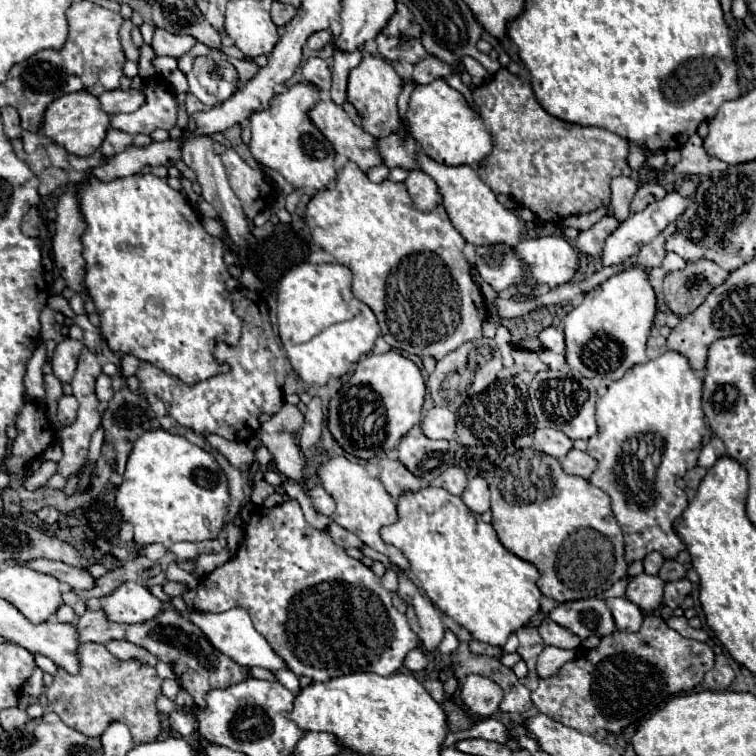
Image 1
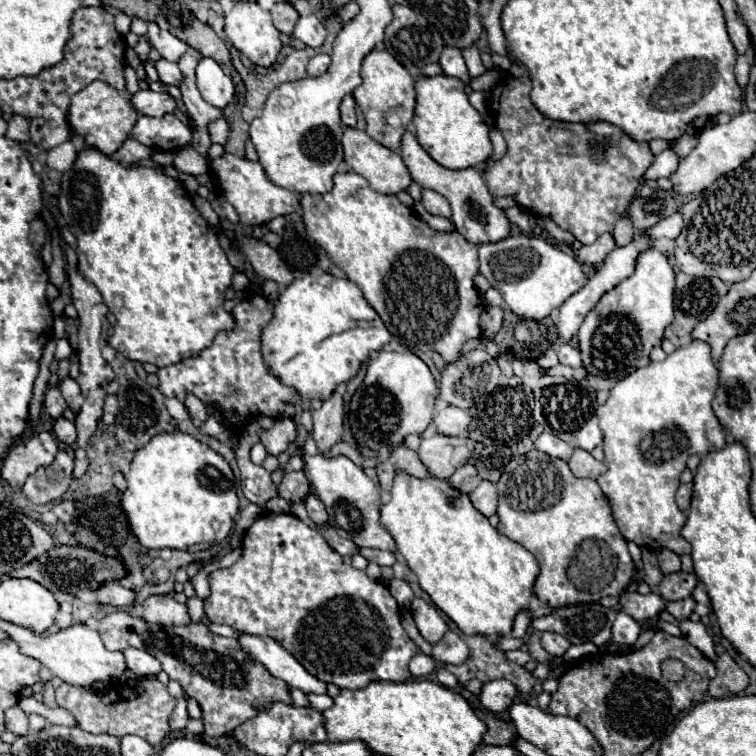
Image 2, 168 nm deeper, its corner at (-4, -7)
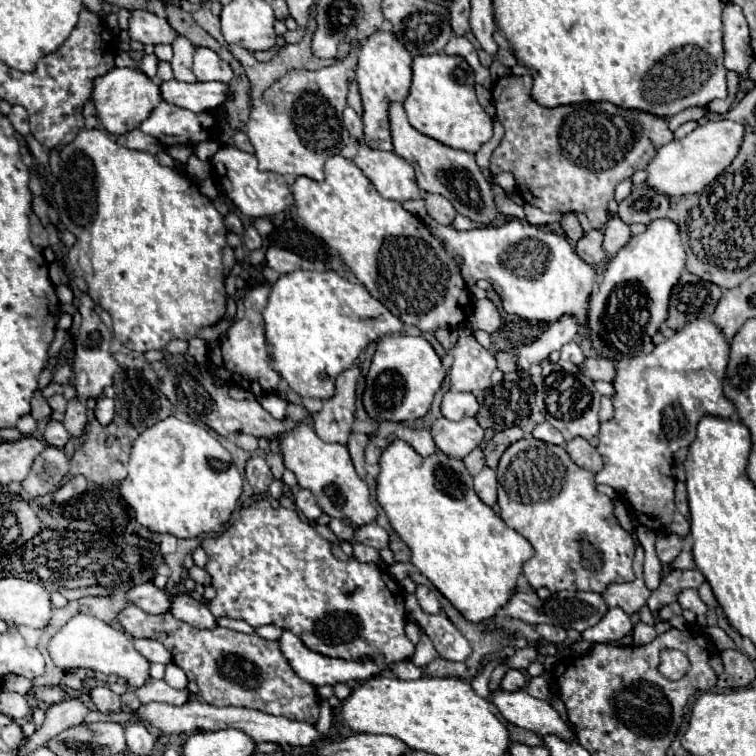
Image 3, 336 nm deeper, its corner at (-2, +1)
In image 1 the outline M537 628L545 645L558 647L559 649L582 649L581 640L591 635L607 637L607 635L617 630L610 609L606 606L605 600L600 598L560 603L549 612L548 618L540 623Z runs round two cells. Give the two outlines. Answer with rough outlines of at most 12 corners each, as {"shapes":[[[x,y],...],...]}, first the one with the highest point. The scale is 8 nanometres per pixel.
{"shapes":[[[600,598],[560,603],[547,619],[581,640],[617,630]],[[552,620],[537,628],[545,645],[582,649],[580,637]]]}

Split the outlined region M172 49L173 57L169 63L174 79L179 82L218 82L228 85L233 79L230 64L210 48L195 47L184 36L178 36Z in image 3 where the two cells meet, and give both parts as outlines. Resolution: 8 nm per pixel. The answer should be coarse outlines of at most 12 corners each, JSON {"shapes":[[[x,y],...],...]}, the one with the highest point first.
{"shapes":[[[184,36],[172,44],[169,62],[175,80],[197,81],[195,46]],[[195,47],[197,82],[228,85],[230,64],[206,47]]]}

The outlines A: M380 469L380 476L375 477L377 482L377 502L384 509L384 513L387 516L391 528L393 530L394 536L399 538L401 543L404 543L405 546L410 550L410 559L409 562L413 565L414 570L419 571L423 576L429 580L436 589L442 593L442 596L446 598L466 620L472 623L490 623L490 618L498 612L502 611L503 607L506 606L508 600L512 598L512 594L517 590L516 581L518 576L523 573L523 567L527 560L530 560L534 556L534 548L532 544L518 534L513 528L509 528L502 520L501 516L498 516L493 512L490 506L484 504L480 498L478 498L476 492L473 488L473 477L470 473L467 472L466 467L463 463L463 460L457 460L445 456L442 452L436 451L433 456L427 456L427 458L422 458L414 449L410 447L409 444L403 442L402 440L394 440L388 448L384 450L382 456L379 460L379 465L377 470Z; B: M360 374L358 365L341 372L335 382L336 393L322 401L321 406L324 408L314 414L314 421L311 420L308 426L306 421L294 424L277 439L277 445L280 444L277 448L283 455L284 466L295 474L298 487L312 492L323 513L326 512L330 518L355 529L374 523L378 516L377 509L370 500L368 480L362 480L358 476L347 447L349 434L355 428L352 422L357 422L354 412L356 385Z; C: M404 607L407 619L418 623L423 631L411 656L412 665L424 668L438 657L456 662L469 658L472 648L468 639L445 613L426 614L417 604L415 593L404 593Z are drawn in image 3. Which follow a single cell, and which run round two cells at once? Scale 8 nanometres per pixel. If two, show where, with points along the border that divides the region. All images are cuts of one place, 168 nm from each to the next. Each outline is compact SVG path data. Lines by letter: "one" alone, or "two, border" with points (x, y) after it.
A: one
B: two, border (311, 422), (315, 433), (325, 442), (342, 443), (346, 446)
C: two, border (422, 633), (429, 639), (439, 656)

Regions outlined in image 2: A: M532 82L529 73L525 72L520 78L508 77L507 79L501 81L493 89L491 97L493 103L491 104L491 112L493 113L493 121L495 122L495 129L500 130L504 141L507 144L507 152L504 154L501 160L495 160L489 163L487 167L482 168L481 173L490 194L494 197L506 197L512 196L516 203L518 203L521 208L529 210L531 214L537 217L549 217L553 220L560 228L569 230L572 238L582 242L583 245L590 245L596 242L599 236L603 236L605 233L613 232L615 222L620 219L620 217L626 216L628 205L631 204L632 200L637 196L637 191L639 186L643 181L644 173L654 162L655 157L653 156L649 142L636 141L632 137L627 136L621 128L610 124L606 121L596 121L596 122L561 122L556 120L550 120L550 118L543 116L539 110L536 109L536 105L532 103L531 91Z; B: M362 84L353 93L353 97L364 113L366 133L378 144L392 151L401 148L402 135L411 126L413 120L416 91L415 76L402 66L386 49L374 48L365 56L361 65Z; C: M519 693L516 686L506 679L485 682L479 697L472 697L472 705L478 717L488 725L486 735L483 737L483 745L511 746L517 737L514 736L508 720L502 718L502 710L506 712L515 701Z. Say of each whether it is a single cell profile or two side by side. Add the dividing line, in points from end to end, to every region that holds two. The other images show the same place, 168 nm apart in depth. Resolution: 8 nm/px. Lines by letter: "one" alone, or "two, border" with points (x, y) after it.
A: one
B: one
C: two, border (478, 698), (478, 701), (487, 709), (500, 714)

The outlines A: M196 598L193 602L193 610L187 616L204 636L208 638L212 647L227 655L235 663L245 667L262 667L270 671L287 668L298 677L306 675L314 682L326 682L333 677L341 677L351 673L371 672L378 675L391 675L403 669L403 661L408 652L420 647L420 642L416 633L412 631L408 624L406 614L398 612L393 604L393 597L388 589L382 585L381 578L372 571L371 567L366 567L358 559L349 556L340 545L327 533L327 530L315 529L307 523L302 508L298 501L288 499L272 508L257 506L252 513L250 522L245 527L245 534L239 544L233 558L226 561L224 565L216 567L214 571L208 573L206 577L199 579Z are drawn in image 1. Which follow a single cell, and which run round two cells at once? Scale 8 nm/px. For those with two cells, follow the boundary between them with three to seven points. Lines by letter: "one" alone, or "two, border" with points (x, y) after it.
A: two, border (193, 610), (221, 612), (235, 605), (242, 607), (251, 619), (255, 630), (287, 667)

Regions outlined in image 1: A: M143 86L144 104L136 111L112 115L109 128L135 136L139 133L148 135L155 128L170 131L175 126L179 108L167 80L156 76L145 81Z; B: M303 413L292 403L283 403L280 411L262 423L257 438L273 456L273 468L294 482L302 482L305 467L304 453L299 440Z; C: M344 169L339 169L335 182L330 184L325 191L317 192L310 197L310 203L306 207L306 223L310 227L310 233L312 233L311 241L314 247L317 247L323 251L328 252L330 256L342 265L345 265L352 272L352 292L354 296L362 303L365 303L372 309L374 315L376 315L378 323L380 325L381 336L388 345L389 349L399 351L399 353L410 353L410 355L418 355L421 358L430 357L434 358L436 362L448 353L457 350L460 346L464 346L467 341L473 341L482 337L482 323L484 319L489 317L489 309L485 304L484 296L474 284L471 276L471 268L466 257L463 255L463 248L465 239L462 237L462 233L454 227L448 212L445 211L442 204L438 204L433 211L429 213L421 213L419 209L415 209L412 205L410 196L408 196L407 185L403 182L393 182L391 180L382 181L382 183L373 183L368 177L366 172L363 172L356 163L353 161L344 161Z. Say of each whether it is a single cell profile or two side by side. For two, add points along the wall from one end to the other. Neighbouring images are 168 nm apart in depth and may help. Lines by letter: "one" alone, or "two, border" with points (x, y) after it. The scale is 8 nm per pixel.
A: one
B: one
C: one

